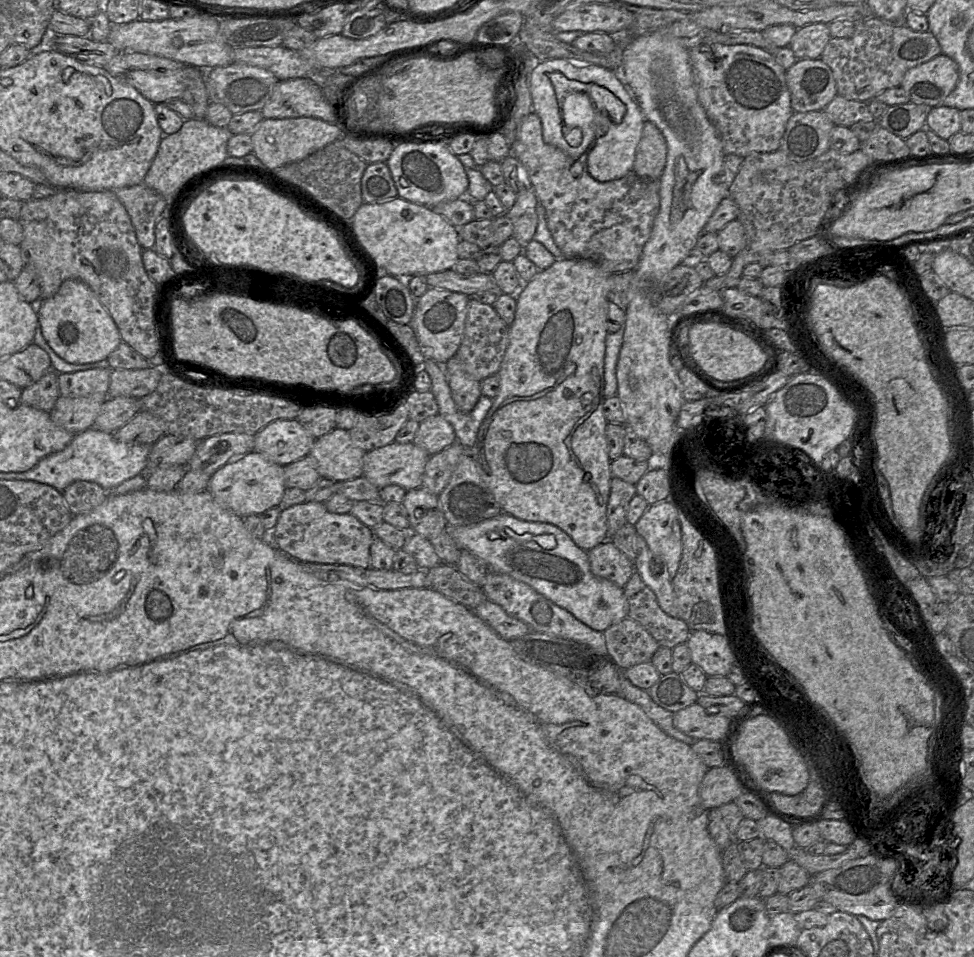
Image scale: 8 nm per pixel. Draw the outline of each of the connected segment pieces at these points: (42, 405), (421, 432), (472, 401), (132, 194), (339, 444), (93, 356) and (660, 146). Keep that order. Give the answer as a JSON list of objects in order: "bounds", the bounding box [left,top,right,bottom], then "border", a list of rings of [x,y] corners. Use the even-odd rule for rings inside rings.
[{"bounds":[21,369,59,412],"border":[[[51,369],[36,383],[22,389],[21,403],[50,412],[59,396],[58,373]]]},{"bounds":[413,414,456,455],"border":[[[439,414],[420,422],[413,443],[429,455],[441,452],[456,442],[453,426]]]},{"bounds":[443,354,482,413],"border":[[[456,354],[443,367],[458,410],[463,413],[472,411],[482,395],[482,381],[475,380],[463,370],[463,364],[457,359]]]},{"bounds":[104,182,167,249],"border":[[[143,182],[130,187],[104,191],[113,191],[126,209],[142,249],[153,249],[155,225],[165,214],[167,206],[164,197]]]},{"bounds":[309,428,364,482],"border":[[[340,428],[316,438],[309,453],[317,462],[320,477],[335,482],[363,476],[364,454],[353,443],[349,431]]]},{"bounds":[36,280,122,364],"border":[[[65,280],[58,292],[36,304],[42,334],[54,352],[66,362],[88,364],[107,359],[122,342],[119,329],[111,315],[84,282]]]},{"bounds":[633,120,667,179],"border":[[[645,120],[633,172],[645,179],[659,179],[666,162],[667,144],[658,127]]]}]

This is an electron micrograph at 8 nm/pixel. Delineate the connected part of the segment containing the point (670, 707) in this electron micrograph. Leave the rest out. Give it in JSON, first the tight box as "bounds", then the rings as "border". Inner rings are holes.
{"bounds":[646,672,700,713],"border":[[[675,672],[661,675],[646,691],[656,704],[673,713],[696,703],[700,694],[687,685],[681,674]]]}

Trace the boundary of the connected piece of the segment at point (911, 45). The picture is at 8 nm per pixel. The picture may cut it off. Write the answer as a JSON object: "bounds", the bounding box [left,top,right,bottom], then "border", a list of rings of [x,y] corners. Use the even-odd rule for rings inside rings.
{"bounds":[821,16,942,102],"border":[[[869,16],[856,22],[856,29],[849,37],[831,37],[826,44],[821,59],[832,70],[836,81],[837,94],[848,99],[869,102],[882,91],[901,86],[906,72],[942,53],[940,45],[930,31],[918,32],[904,22],[887,22],[876,16]]]}

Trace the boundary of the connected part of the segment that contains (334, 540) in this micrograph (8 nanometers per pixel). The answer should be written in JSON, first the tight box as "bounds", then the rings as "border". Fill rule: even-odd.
{"bounds":[263,502,374,568],"border":[[[304,502],[281,509],[275,528],[272,531],[265,530],[263,540],[273,544],[279,551],[298,562],[370,568],[370,546],[374,538],[373,530],[361,523],[351,513],[335,514],[329,512],[324,503]]]}

